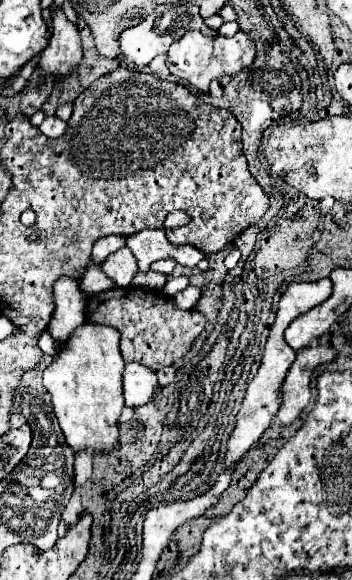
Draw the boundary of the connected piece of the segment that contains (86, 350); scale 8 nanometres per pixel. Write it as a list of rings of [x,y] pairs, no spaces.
[[[83,321],[65,343],[57,345],[57,355],[43,369],[43,385],[51,395],[53,413],[73,451],[85,447],[111,451],[117,447],[117,419],[123,407],[121,371],[125,365],[119,351],[119,335],[111,325]]]

